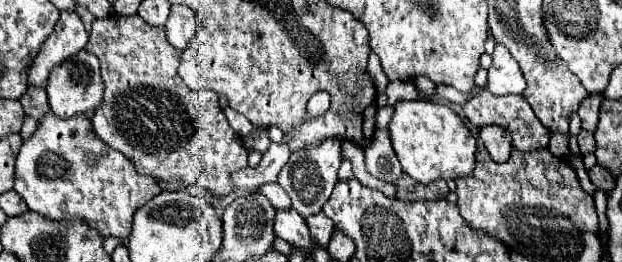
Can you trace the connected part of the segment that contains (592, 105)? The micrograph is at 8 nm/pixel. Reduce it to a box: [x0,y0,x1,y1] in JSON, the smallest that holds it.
[578,95,603,131]

